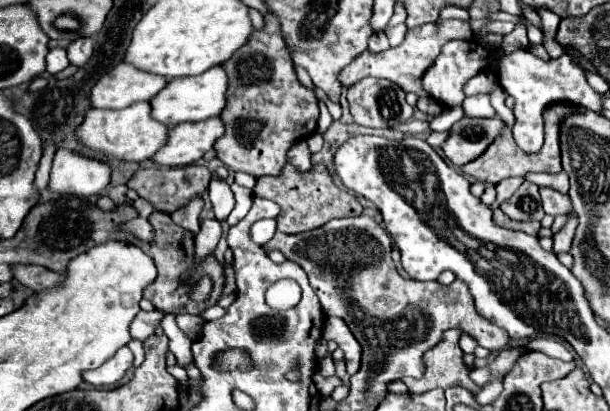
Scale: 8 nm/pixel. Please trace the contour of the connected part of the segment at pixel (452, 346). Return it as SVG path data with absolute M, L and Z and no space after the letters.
M448 329L442 337L442 343L426 351L424 363L426 371L420 379L402 379L408 385L408 391L412 393L426 393L436 387L464 387L470 393L478 393L478 385L468 377L470 369L464 363L464 353L458 347L462 331L460 329Z

